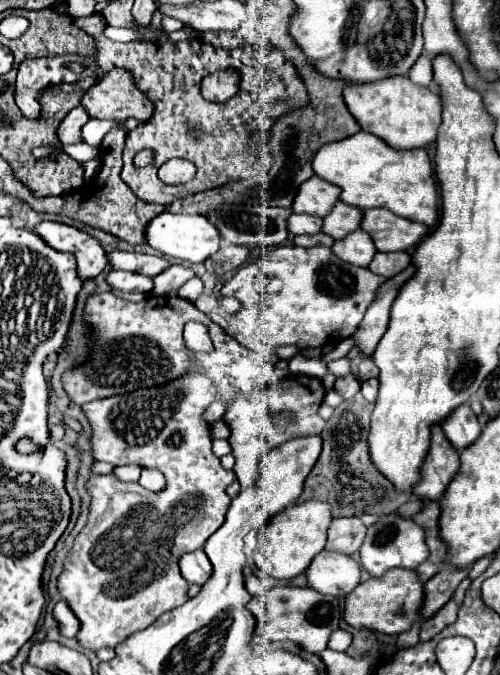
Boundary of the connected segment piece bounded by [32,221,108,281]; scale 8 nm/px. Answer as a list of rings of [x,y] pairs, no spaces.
[[[46,221],[44,225],[42,223],[36,225],[32,231],[40,235],[40,239],[52,249],[72,253],[76,257],[76,271],[82,281],[94,279],[96,275],[100,275],[108,263],[106,253],[100,247],[100,243],[88,233],[82,233],[74,227]]]

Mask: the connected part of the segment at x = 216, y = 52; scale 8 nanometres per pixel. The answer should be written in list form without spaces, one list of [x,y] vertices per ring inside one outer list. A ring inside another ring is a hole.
[[[94,13],[90,17],[70,17],[74,21],[74,25],[78,25],[80,29],[84,29],[90,37],[94,37],[94,45],[96,45],[96,53],[94,57],[80,57],[80,55],[62,55],[62,57],[40,57],[40,59],[26,59],[20,63],[18,67],[18,77],[16,77],[16,104],[21,109],[23,115],[29,119],[36,119],[40,114],[40,104],[38,97],[44,87],[48,85],[56,85],[56,83],[64,83],[64,81],[78,81],[80,75],[74,75],[70,71],[64,69],[64,63],[66,61],[80,61],[80,63],[86,63],[88,67],[98,67],[100,71],[112,71],[112,69],[126,69],[136,87],[154,103],[154,113],[152,117],[138,125],[136,129],[132,129],[126,137],[126,149],[124,149],[124,183],[134,191],[134,195],[142,201],[148,201],[148,203],[162,203],[162,205],[168,205],[176,199],[182,199],[182,197],[188,197],[192,193],[202,193],[202,191],[210,191],[214,187],[220,187],[224,183],[228,183],[232,179],[232,171],[230,171],[230,153],[232,153],[232,147],[236,147],[236,141],[242,141],[246,137],[246,131],[252,129],[252,119],[256,119],[256,125],[254,129],[264,129],[268,131],[270,125],[274,123],[274,117],[276,115],[282,115],[286,113],[288,109],[298,109],[298,107],[304,107],[308,103],[308,95],[306,95],[306,87],[302,83],[302,79],[296,75],[296,69],[290,61],[284,59],[284,55],[276,49],[270,49],[268,53],[268,61],[262,61],[260,59],[260,53],[258,49],[252,51],[250,55],[250,47],[238,47],[238,49],[216,49],[216,47],[210,47],[208,43],[200,41],[200,39],[190,39],[190,41],[180,41],[180,43],[154,43],[154,41],[134,41],[134,43],[114,43],[110,39],[106,39],[104,35],[104,29],[106,29],[106,19],[100,15],[100,13]],[[222,69],[236,69],[240,73],[240,93],[236,93],[230,101],[224,103],[210,103],[206,101],[202,95],[200,95],[200,83],[206,75],[210,73],[216,73],[216,71],[222,71]],[[270,97],[274,97],[274,117],[272,113],[268,113],[268,107],[270,107]],[[144,149],[150,149],[154,151],[154,161],[148,163],[146,167],[138,169],[134,167],[134,157],[136,153],[144,151]],[[172,157],[182,157],[182,159],[188,159],[196,165],[198,173],[196,173],[196,181],[192,183],[186,183],[186,185],[164,185],[160,179],[158,179],[158,167],[172,159]]]

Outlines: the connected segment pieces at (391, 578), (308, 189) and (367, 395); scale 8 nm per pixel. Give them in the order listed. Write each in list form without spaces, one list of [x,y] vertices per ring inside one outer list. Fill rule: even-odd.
[[[390,569],[382,577],[370,577],[346,595],[344,601],[344,621],[354,629],[372,629],[386,635],[398,635],[418,619],[418,609],[422,603],[422,583],[414,571]]]
[[[314,175],[300,185],[294,205],[292,205],[292,211],[324,217],[338,201],[338,195],[340,195],[340,189],[336,185],[330,185],[328,181],[318,179]]]
[[[368,379],[362,383],[362,395],[366,401],[374,403],[378,397],[378,379]]]

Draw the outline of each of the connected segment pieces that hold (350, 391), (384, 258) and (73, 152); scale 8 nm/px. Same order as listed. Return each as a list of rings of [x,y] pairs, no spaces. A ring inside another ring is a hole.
[[[346,375],[346,377],[336,379],[334,391],[340,393],[342,399],[352,399],[360,391],[360,383],[358,383],[358,379],[354,375]]]
[[[376,253],[372,263],[368,265],[368,269],[376,275],[382,275],[386,279],[398,275],[400,271],[404,271],[410,265],[410,253]]]
[[[74,143],[74,145],[60,145],[60,149],[68,155],[68,157],[72,157],[72,159],[76,159],[76,161],[86,161],[86,159],[94,159],[96,155],[98,155],[98,149],[96,147],[90,147],[90,145],[86,145],[86,143]]]

